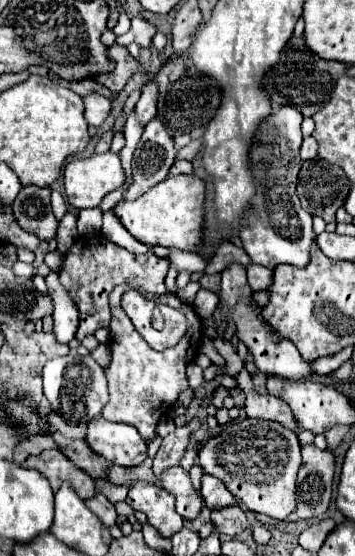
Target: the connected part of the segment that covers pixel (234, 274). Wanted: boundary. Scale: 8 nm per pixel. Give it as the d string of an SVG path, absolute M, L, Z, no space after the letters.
M231 263L227 269L221 271L219 299L221 299L221 317L225 325L229 323L235 325L235 339L239 339L249 349L259 371L273 375L273 377L283 377L283 379L289 379L293 375L293 379L297 381L317 377L317 373L311 369L311 363L307 363L299 355L297 347L289 339L283 339L277 331L271 331L271 327L263 321L261 307L253 299L253 289L247 283L247 271L243 265Z

